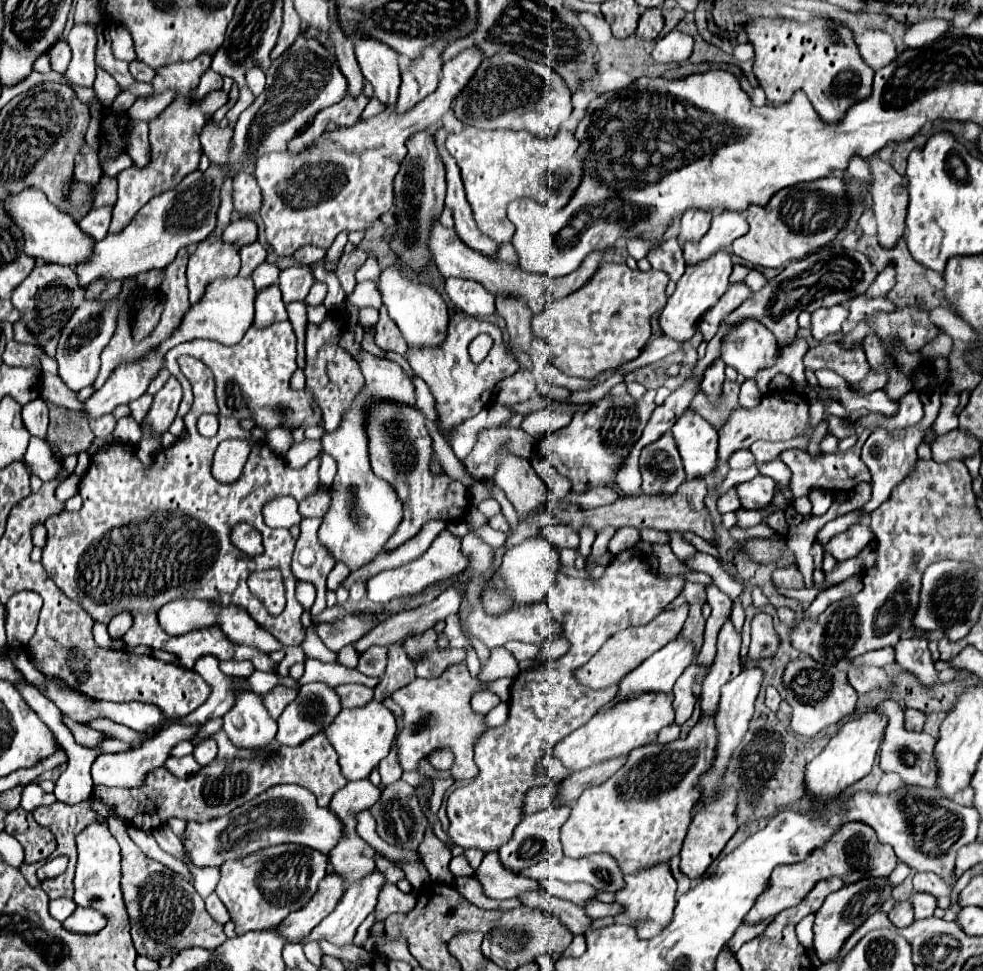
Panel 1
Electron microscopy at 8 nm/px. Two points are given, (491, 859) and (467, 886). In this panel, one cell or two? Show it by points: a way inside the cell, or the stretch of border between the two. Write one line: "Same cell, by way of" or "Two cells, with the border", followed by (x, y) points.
Two cells, with the border (473, 876), (481, 884), (483, 895), (486, 895), (487, 897), (499, 900), (510, 899), (513, 897), (518, 898)

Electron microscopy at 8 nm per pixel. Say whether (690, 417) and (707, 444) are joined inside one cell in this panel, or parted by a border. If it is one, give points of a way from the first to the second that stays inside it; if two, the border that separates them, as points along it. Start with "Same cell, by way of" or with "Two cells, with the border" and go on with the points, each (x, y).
Same cell, by way of (684, 430)

